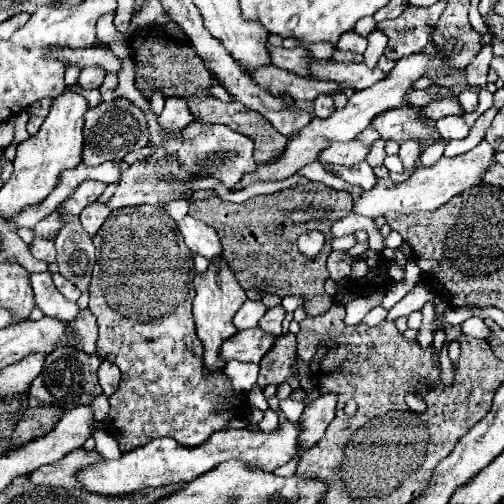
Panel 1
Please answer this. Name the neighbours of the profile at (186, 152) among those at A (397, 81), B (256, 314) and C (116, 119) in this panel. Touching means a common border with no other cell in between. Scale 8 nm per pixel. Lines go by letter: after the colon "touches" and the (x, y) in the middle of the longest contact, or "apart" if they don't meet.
A: touches (243, 175)
B: apart
C: touches (147, 130)

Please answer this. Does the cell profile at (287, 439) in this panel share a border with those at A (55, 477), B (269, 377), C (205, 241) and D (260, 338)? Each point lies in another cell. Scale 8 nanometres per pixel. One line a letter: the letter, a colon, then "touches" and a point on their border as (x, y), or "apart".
A: touches (84, 468)
B: apart
C: apart
D: apart

